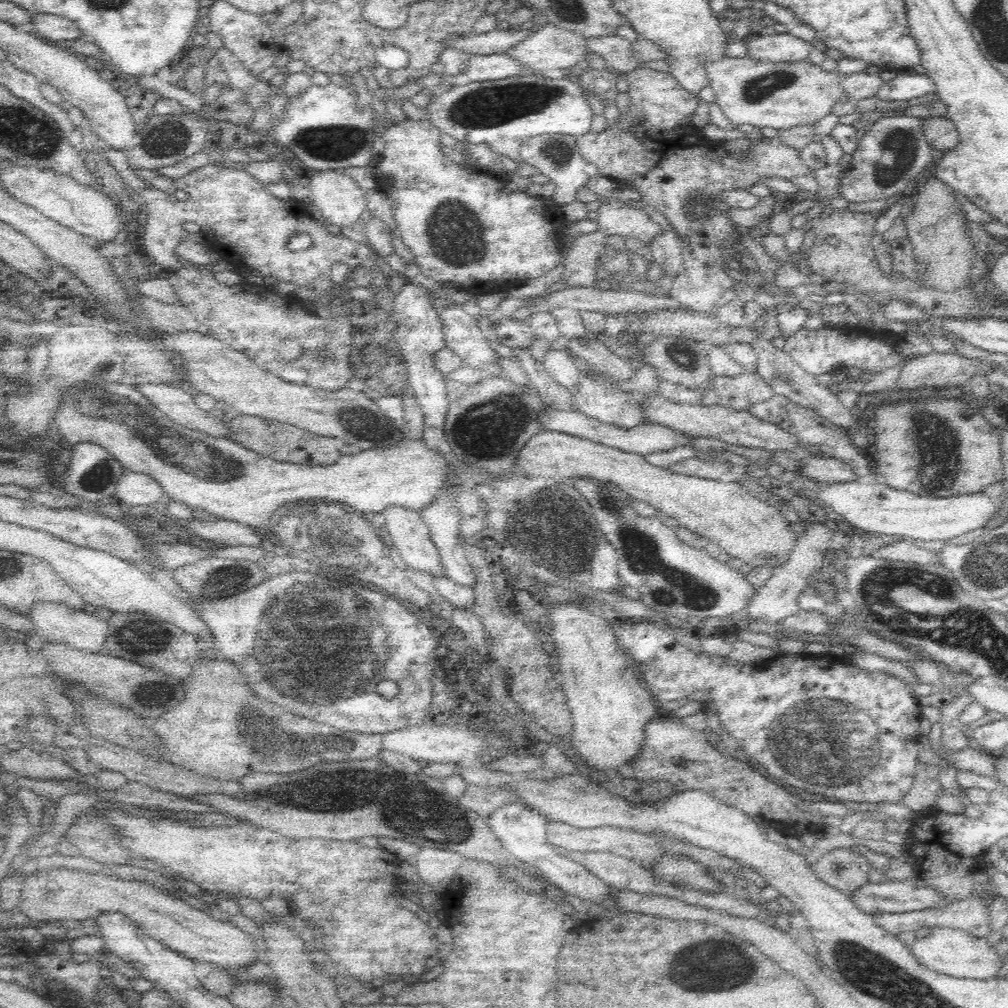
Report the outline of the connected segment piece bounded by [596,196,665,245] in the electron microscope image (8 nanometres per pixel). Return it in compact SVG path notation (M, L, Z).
M612 196L601 199L598 211L598 231L604 238L610 235L625 235L649 245L665 230L650 217L649 211L636 209Z

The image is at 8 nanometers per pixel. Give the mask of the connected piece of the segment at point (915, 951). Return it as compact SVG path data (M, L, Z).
M932 929L928 936L916 938L909 949L914 958L924 967L954 978L994 978L1000 970L1002 961L986 937L976 938L962 930L950 932L950 930Z

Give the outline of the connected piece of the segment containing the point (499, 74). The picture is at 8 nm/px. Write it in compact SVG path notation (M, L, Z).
M506 53L470 55L462 73L470 78L470 82L486 82L500 80L522 74L522 67Z

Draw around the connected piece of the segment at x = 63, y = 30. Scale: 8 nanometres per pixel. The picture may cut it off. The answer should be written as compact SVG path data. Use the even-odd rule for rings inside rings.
M38 14L32 15L30 30L40 39L52 40L77 40L82 38L81 31L75 22L60 16L59 14Z

